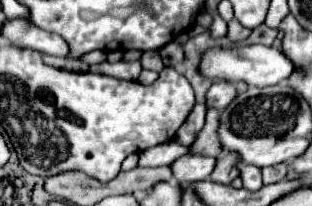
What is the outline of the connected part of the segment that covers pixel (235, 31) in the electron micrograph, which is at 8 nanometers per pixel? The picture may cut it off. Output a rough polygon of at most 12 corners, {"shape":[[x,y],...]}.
{"shape":[[235,19],[229,21],[227,37],[231,41],[243,41],[251,35]]}

